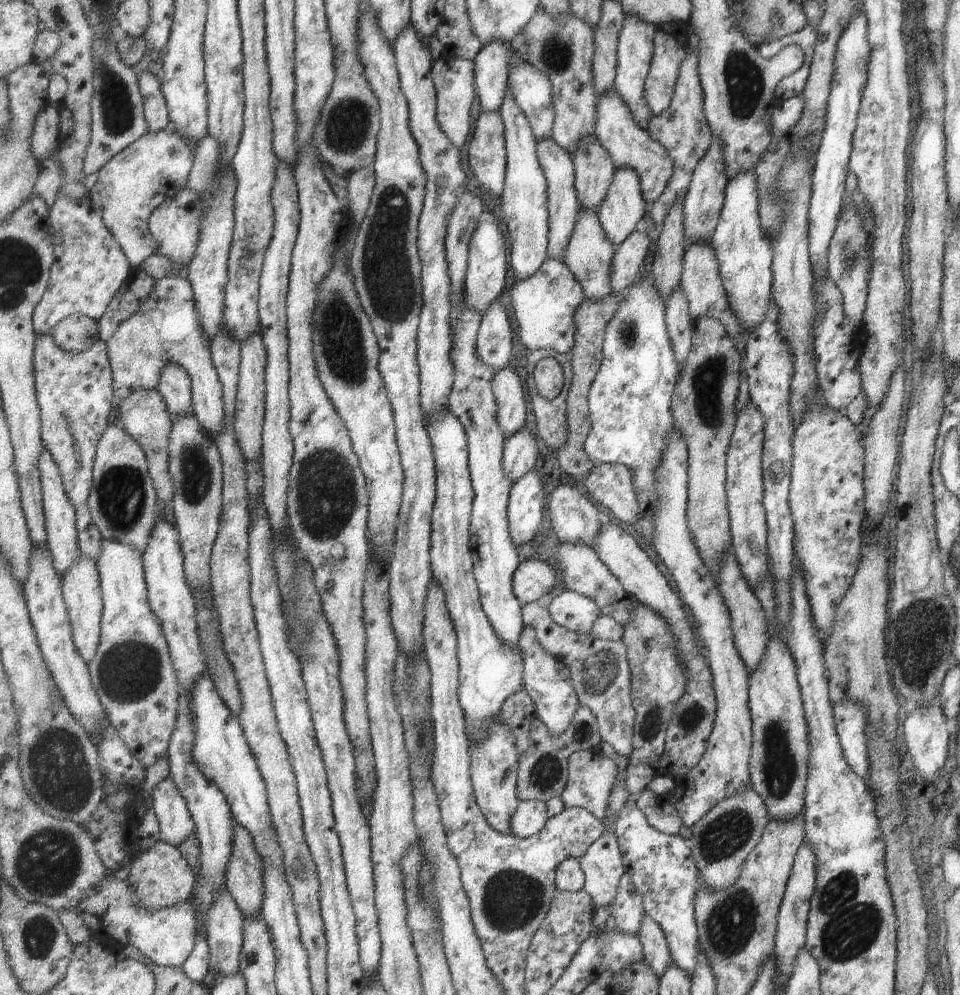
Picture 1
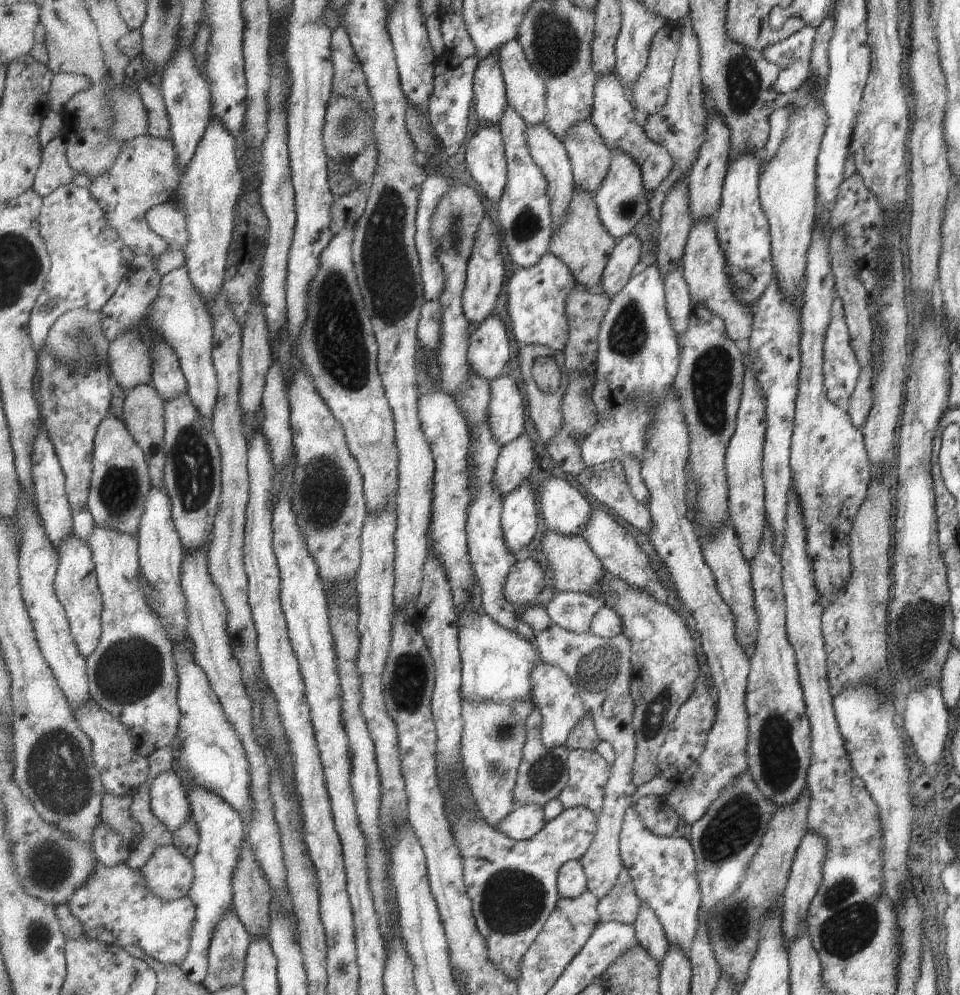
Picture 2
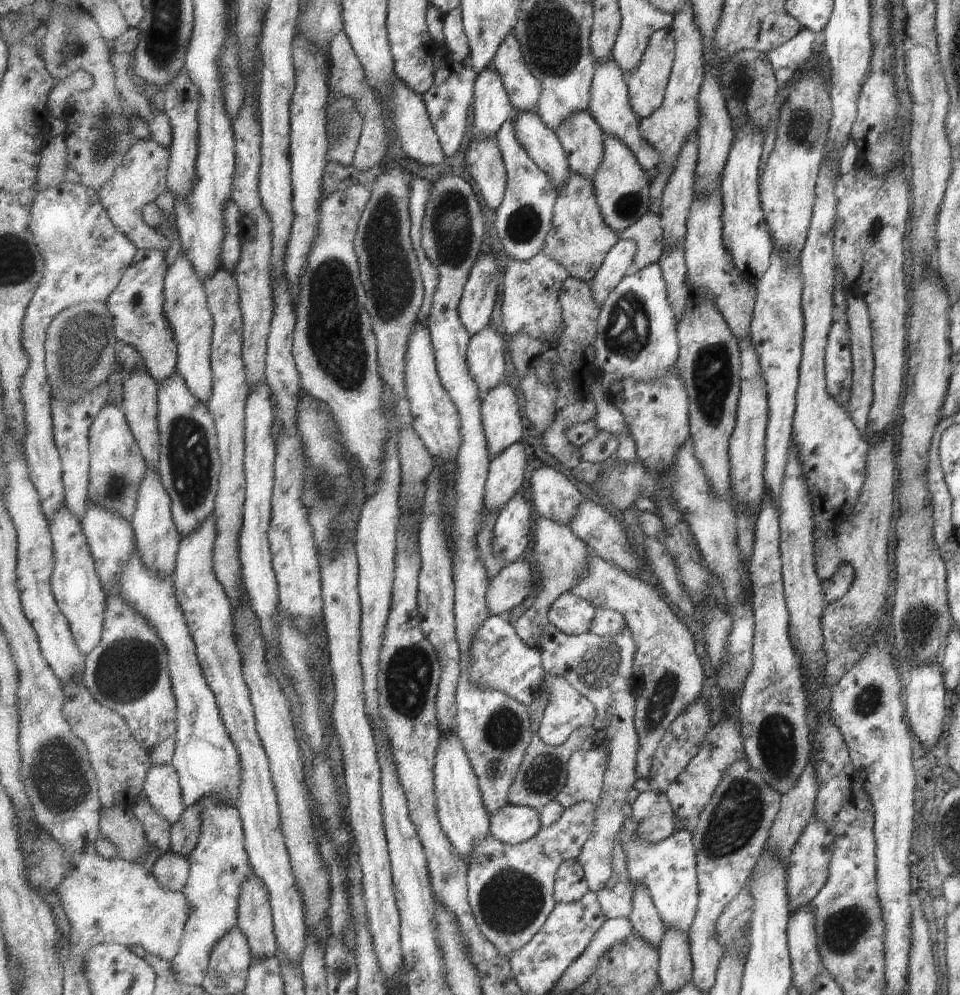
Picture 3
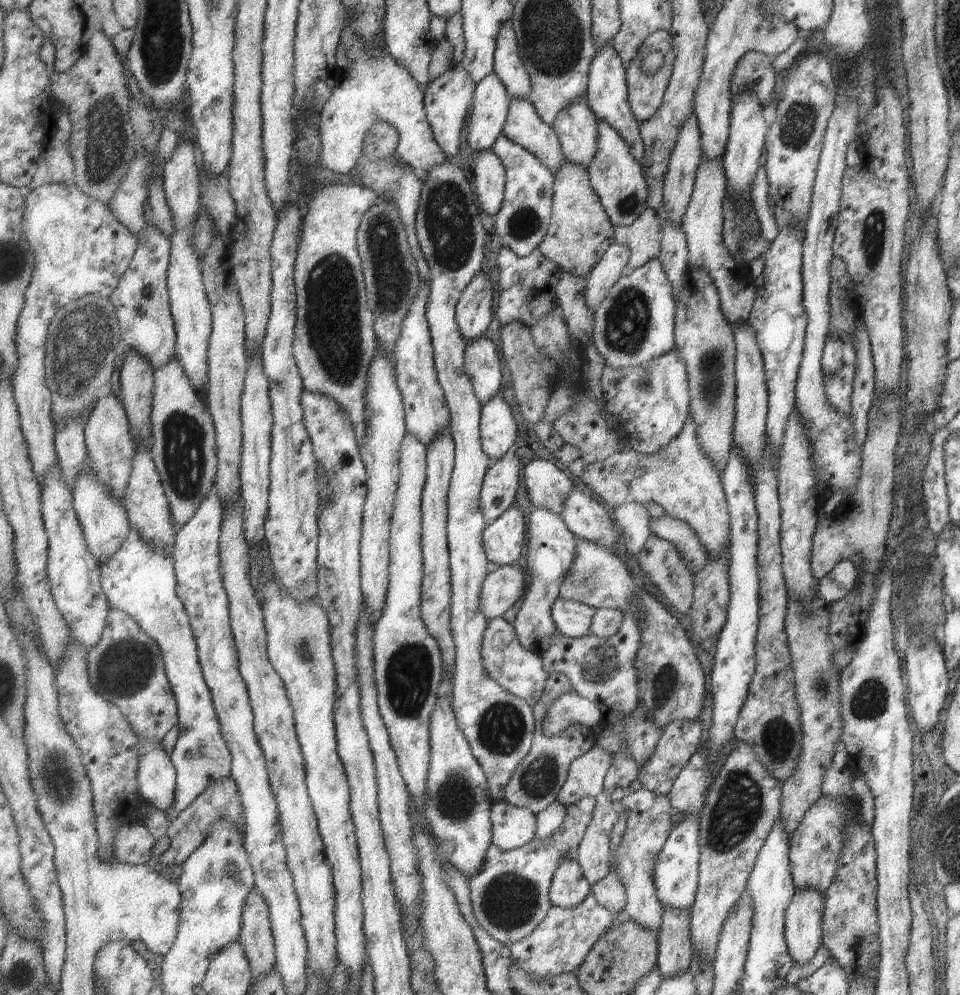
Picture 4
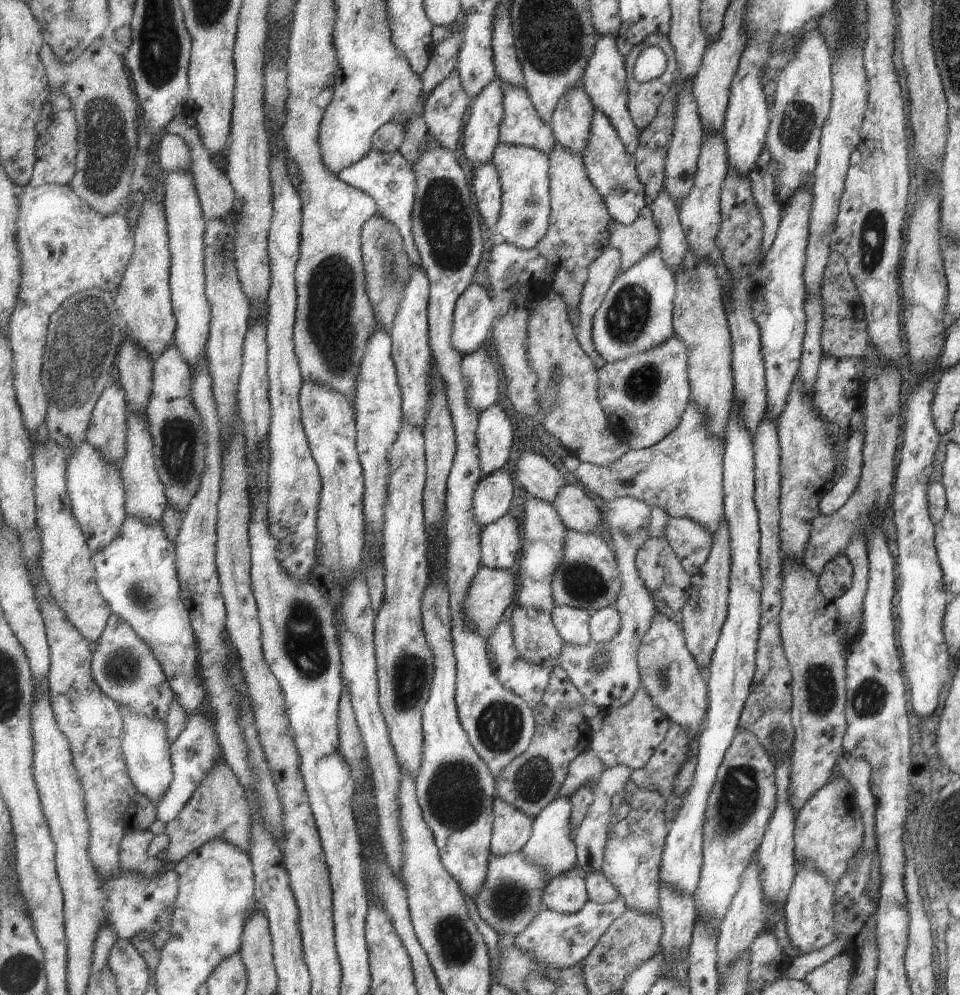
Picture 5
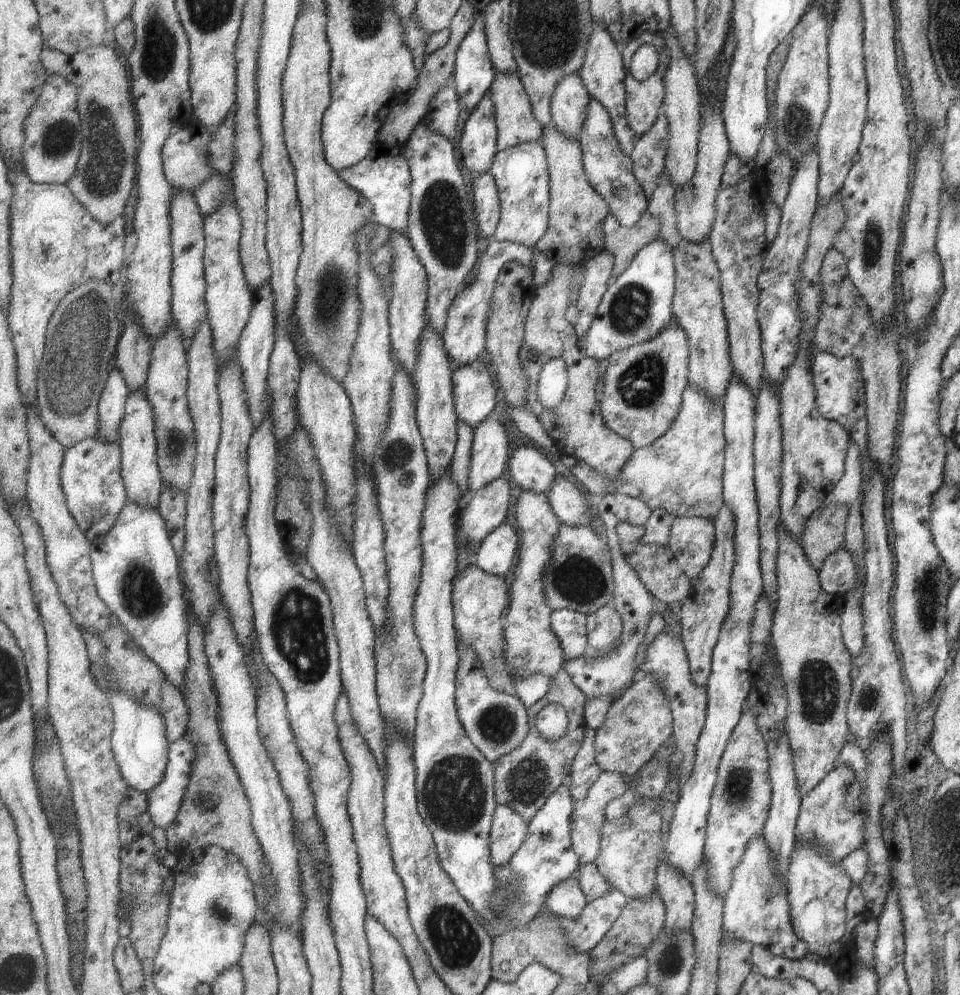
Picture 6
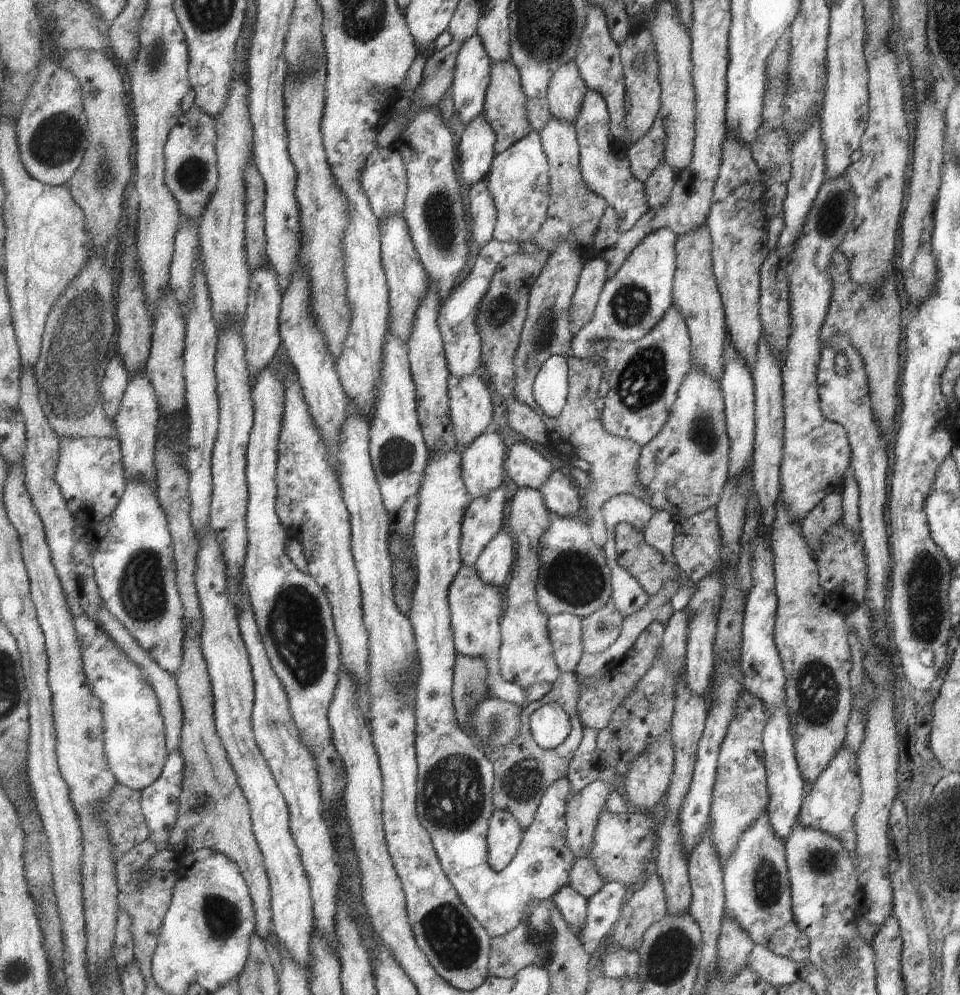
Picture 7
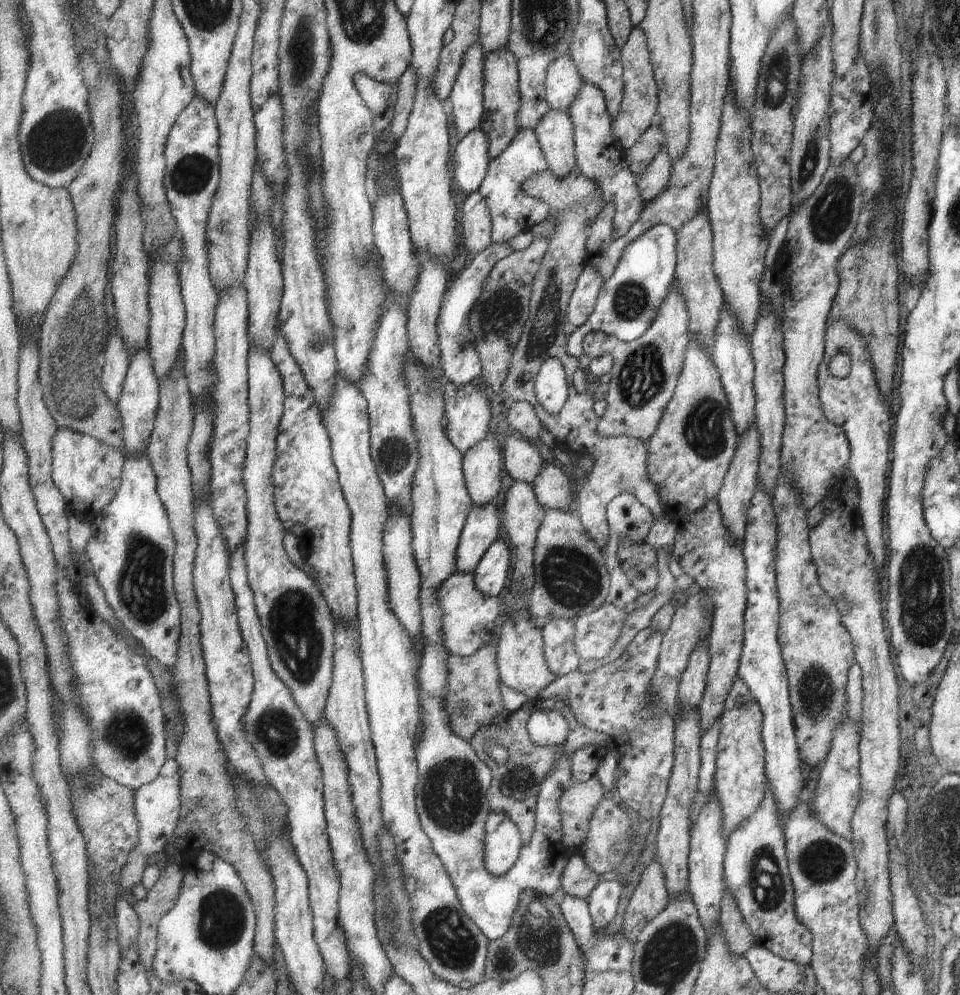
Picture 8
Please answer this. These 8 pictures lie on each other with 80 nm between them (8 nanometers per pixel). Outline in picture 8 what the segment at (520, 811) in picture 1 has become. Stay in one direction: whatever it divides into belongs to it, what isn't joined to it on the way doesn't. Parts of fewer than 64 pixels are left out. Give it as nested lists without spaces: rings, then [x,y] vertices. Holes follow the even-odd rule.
[[[493,812],[486,824],[485,860],[495,876],[507,874],[520,857],[522,832],[511,817]]]

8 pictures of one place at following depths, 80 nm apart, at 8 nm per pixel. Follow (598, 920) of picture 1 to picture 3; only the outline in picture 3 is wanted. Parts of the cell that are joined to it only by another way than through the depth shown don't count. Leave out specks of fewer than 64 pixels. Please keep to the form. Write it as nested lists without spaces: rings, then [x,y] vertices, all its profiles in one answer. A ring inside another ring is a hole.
[[[621,832],[617,836],[615,850],[613,850],[613,861],[615,862],[613,876],[603,886],[603,890],[597,892],[601,907],[605,910],[609,919],[630,918],[631,912],[633,912],[635,887],[630,880],[627,854],[622,848],[620,835]]]

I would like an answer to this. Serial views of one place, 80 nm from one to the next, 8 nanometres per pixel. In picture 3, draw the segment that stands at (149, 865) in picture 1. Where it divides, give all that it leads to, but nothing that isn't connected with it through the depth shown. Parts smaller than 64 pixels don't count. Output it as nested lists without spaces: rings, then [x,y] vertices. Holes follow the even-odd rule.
[[[171,851],[165,855],[156,854],[156,858],[154,874],[161,882],[161,888],[182,892],[190,874],[188,858],[175,856]]]

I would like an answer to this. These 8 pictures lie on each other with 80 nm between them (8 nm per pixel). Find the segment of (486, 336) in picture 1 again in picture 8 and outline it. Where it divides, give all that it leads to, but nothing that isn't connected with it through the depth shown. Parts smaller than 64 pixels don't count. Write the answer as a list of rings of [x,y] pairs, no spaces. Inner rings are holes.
[[[447,378],[443,380],[446,402],[447,434],[452,443],[462,452],[471,451],[481,441],[489,438],[489,424],[491,424],[491,404],[485,393],[477,385],[477,381],[457,386]]]

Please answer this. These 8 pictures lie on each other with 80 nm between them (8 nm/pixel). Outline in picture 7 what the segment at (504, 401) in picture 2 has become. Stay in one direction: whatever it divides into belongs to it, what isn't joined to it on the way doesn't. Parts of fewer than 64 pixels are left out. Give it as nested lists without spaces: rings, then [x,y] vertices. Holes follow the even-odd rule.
[[[493,428],[485,431],[466,448],[462,454],[462,475],[473,499],[490,495],[492,490],[503,484],[507,455],[508,448],[503,444],[503,438]]]

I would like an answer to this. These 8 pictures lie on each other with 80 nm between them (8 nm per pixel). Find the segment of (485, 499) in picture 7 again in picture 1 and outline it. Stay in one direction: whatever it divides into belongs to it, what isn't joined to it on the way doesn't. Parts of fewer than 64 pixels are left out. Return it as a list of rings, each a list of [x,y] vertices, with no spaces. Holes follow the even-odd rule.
[[[526,427],[513,433],[506,440],[504,448],[504,469],[517,482],[539,464],[539,446],[535,436]]]

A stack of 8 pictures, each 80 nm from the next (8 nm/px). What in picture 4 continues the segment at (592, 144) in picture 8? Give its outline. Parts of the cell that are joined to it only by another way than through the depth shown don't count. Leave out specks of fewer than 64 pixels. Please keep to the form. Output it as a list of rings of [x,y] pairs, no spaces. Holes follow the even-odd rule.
[[[599,121],[599,144],[594,161],[588,166],[593,188],[600,196],[615,227],[632,225],[648,207],[650,190],[640,161],[633,156],[625,139],[608,122]]]

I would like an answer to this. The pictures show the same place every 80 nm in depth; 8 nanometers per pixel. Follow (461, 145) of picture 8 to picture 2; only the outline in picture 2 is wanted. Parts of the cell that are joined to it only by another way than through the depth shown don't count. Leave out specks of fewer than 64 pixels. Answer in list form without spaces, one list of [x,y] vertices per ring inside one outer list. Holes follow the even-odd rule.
[[[495,52],[492,55],[480,59],[476,70],[476,83],[474,84],[474,91],[477,95],[474,108],[479,116],[481,125],[499,125],[501,119],[504,118],[505,111],[510,106],[508,99],[508,92],[506,89],[504,72],[501,68],[501,61],[499,53]]]

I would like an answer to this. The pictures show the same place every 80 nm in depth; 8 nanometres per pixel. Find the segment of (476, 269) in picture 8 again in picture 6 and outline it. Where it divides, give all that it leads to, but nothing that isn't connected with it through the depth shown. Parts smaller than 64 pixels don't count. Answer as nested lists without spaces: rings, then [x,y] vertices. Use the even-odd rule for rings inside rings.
[[[494,241],[487,246],[485,254],[478,260],[477,278],[467,285],[455,298],[449,309],[448,325],[442,336],[444,347],[453,362],[453,368],[471,364],[479,359],[486,350],[488,320],[496,284],[503,267],[511,261],[520,262],[533,269],[535,252],[528,246],[511,241]]]

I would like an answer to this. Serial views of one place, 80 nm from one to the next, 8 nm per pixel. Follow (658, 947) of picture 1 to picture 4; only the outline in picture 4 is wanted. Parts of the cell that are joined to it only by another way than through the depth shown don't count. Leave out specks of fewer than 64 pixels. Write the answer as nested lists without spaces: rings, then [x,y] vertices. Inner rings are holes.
[[[642,786],[633,794],[633,812],[627,819],[621,842],[615,852],[617,874],[625,885],[628,903],[625,912],[637,924],[645,928],[659,931],[664,921],[664,906],[661,904],[655,884],[654,868],[659,853],[663,850],[670,832],[673,830],[672,813],[675,810],[670,803],[669,795],[664,795]],[[671,820],[671,822],[669,822]]]

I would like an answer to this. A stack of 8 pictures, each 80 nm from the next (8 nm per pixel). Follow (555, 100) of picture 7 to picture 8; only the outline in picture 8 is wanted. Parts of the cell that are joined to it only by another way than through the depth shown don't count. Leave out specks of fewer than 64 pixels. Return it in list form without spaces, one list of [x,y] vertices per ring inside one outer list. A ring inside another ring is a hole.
[[[571,54],[558,58],[549,67],[546,80],[550,108],[568,113],[585,83]]]

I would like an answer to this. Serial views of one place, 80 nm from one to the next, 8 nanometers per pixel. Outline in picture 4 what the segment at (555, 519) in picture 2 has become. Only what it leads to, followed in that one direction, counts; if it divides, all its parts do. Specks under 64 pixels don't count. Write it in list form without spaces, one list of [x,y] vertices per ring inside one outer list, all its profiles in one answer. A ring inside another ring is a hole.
[[[531,460],[523,469],[522,476],[533,506],[549,509],[562,517],[565,501],[577,488],[571,478],[553,462],[545,460]]]

